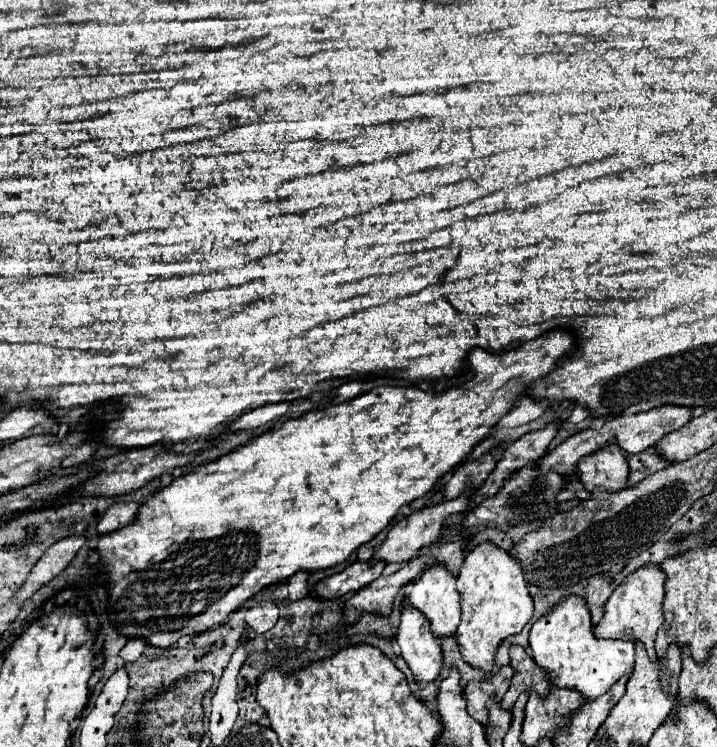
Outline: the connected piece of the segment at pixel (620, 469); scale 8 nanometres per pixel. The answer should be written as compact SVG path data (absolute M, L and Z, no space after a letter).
M618 444L602 446L600 450L580 458L578 470L580 482L590 492L594 492L596 488L618 492L628 480L628 462Z

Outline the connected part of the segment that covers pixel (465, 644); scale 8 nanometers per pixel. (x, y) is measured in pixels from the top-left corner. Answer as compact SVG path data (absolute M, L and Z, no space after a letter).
M482 542L470 550L458 572L458 592L462 604L462 620L456 640L462 658L482 670L492 668L498 644L512 634L518 634L534 612L532 598L522 576L520 562L492 542Z

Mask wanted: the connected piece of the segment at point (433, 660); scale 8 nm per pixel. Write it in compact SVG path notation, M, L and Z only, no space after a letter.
M402 606L396 640L402 650L402 658L422 686L438 676L442 668L440 642L436 640L436 636L432 636L428 620L424 620L420 612L416 612L416 608Z

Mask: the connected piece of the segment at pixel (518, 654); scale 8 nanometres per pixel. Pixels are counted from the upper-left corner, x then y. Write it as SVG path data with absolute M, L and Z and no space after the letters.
M510 646L510 664L516 672L514 672L514 678L510 682L508 692L502 698L504 708L510 710L522 690L534 690L540 696L548 694L548 684L550 684L548 674L544 672L544 668L540 668L532 660L532 656L526 652L526 648Z

